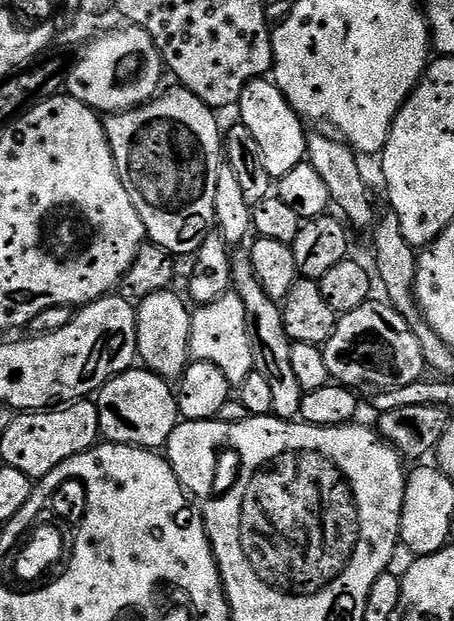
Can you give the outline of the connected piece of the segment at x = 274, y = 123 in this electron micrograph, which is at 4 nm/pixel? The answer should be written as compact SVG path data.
M261 79L250 82L246 91L242 91L238 112L239 124L244 125L250 135L254 135L254 140L262 150L266 171L270 171L272 178L284 177L286 171L294 171L294 167L305 164L309 139L309 134L304 133L305 122L296 112L296 108L288 102L286 95L282 95L275 80Z

